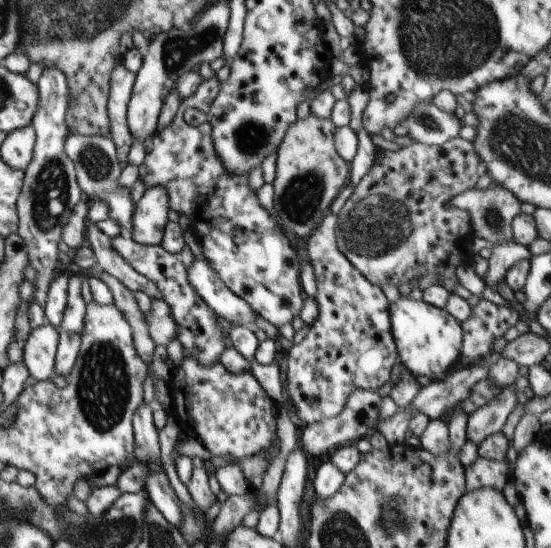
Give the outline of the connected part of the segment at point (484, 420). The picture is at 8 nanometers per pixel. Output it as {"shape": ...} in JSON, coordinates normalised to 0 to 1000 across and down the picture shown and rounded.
{"shape":[[[936,703],[913,708],[898,728],[887,730],[878,741],[851,755],[848,803],[868,814],[882,797],[907,790],[938,735]]]}

